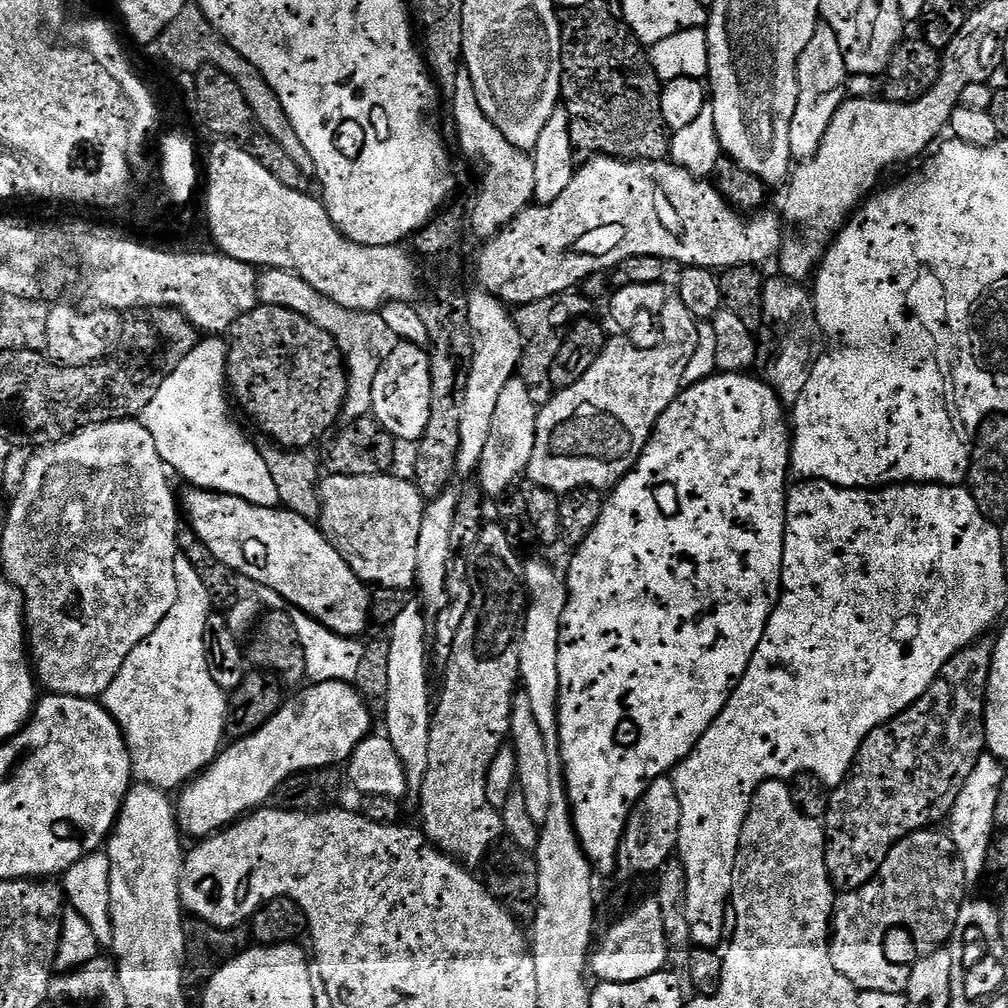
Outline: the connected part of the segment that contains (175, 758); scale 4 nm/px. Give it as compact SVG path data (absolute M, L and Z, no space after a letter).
M183 554L174 562L174 578L178 578L178 598L170 606L170 614L141 644L130 650L130 658L122 662L122 670L110 682L102 703L118 722L132 759L132 774L139 783L155 788L176 790L200 775L222 751L228 727L229 693L223 692L210 678L206 626L214 615L214 601L206 590L198 570L190 566Z

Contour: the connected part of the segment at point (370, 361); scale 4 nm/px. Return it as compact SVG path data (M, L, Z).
M270 268L259 273L258 300L260 304L273 304L286 310L294 310L334 337L344 354L344 363L348 370L348 393L344 399L343 419L351 422L369 415L372 411L374 378L398 343L394 330L386 326L379 311L355 312L346 306L338 306L338 302L326 298L326 294L314 290L310 282L281 268Z

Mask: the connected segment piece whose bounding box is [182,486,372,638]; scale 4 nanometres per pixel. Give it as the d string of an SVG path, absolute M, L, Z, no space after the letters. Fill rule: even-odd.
M195 486L187 489L189 492L182 496L182 508L188 511L190 527L198 534L202 542L237 577L253 580L260 588L269 588L280 595L285 605L300 608L301 613L311 616L325 624L332 632L340 636L351 636L353 638L363 637L363 632L368 628L368 619L372 616L372 596L369 585L359 580L350 570L346 558L334 550L323 532L313 521L300 517L296 513L289 512L283 507L263 508L257 504L251 504L237 496L228 496L225 492L209 492L206 488Z

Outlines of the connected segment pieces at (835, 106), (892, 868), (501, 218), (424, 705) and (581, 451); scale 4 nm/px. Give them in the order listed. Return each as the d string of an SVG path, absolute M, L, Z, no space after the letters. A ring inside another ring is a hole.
M822 22L814 30L814 38L810 38L806 50L798 58L798 110L794 110L794 118L790 122L790 146L793 157L807 158L813 156L838 110L843 106L848 92L850 73L842 46L838 46L838 38L829 24Z
M925 830L912 832L902 838L886 854L886 862L878 870L876 877L853 892L840 892L834 905L830 929L830 958L838 970L860 992L881 992L882 994L907 993L911 967L899 964L888 957L888 935L895 928L905 928L916 943L917 953L927 954L947 945L953 939L960 907L966 902L964 880L966 873L956 843L947 831Z
M466 70L456 75L450 91L456 130L462 139L468 140L469 146L476 151L477 158L484 163L484 181L480 184L480 197L472 212L472 224L478 235L491 238L507 228L519 212L533 203L534 162L525 149L514 146L514 142L510 142L510 138L506 138L506 134L502 134L502 130L490 122L490 118L486 118L486 110L482 110L478 103L478 94L474 94L474 82Z
M419 603L408 604L392 620L392 633L386 636L390 646L390 686L386 690L382 707L384 707L383 731L388 741L398 750L402 766L406 770L406 782L409 793L419 793L426 778L426 766L430 766L430 726L434 711L434 696L428 693L428 656L430 660L430 620L424 617L425 609Z
M672 294L669 295L668 301L666 302L666 306L662 310L662 314L660 315L660 330L662 333L662 339L658 346L654 346L653 348L639 348L637 344L632 343L631 340L624 338L621 339L621 344L616 344L616 342L609 342L604 349L602 350L602 354L596 357L596 361L594 362L594 366L590 366L590 370L586 370L586 374L582 374L582 378L578 378L578 382L574 382L574 386L570 386L569 388L561 388L555 394L556 397L553 398L552 401L549 402L548 405L541 407L536 414L536 438L534 440L534 454L530 458L530 462L528 463L528 471L526 473L527 479L532 479L531 482L535 487L538 488L549 488L551 492L557 494L567 494L569 492L575 492L577 488L595 488L597 490L608 490L613 486L620 483L621 480L624 479L625 474L627 472L631 472L633 468L636 467L636 463L639 462L640 456L644 453L644 448L648 444L649 438L652 436L652 431L654 430L654 426L658 422L658 418L662 418L662 414L666 410L666 406L670 406L670 402L674 402L674 398L681 392L681 390L685 387L684 383L684 375L686 374L686 368L690 366L690 358L694 358L694 350L698 346L698 321L694 318L694 314L690 314L690 310L686 310L686 302L682 302L680 300L679 295Z

